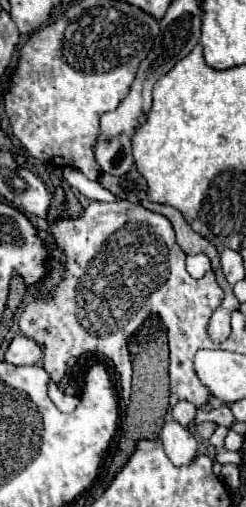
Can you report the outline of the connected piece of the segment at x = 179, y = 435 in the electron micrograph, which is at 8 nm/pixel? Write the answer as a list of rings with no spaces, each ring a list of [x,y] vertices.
[[[169,420],[169,422],[163,424],[159,438],[161,438],[163,446],[165,446],[165,454],[169,456],[169,460],[175,466],[189,464],[197,456],[195,436],[175,420]]]

